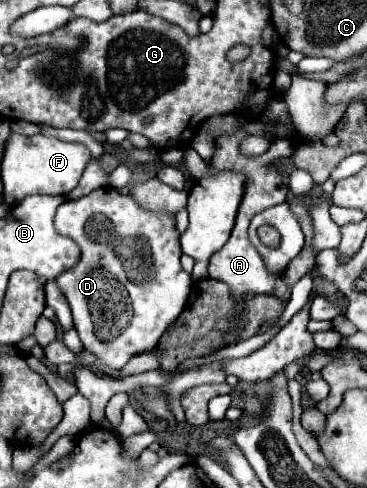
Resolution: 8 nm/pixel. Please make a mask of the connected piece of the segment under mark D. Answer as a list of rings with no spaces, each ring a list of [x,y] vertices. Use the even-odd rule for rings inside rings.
[[[101,187],[81,199],[65,201],[57,209],[55,231],[59,235],[71,237],[81,247],[79,265],[59,275],[57,285],[69,301],[75,329],[87,351],[91,351],[105,367],[121,369],[133,355],[153,349],[165,329],[183,311],[193,285],[191,275],[183,271],[179,261],[183,253],[179,245],[181,235],[175,229],[175,215],[167,215],[167,211],[147,211],[129,193],[121,193],[113,187]],[[127,239],[133,239],[135,261],[129,261],[131,255],[127,255]]]

